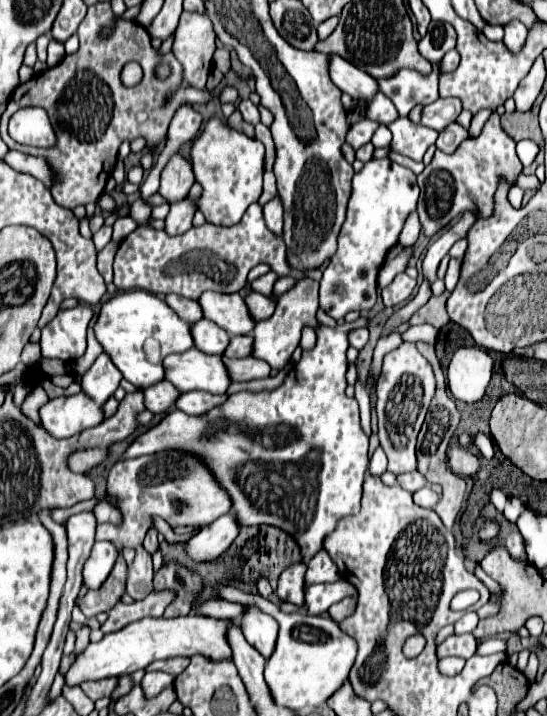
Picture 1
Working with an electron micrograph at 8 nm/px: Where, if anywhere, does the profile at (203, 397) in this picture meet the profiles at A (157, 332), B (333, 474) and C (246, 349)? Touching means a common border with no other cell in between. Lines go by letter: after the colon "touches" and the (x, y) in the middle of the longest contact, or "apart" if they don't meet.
A: apart
B: touches (201, 414)
C: apart

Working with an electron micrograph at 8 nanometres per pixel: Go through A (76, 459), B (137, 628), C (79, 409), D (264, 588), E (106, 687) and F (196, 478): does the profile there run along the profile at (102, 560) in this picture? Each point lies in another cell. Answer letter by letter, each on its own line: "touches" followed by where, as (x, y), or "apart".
A: apart
B: apart
C: apart
D: apart
E: apart
F: touches (109, 541)

